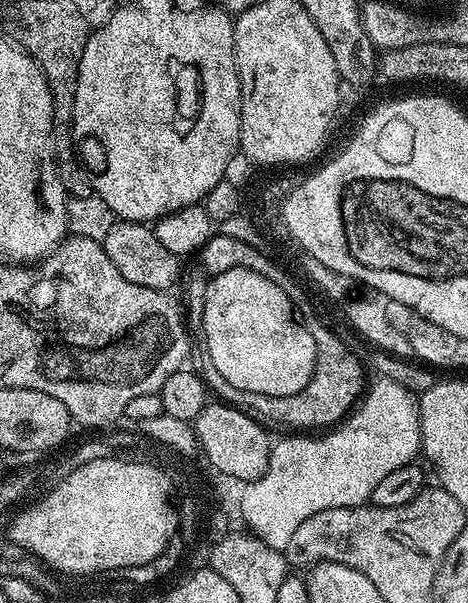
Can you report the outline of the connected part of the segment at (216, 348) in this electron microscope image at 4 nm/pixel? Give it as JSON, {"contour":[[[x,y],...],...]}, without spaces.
{"contour":[[[242,268],[211,276],[208,282],[209,285],[204,295],[203,321],[200,333],[201,336],[206,336],[204,348],[208,351],[212,363],[216,363],[216,371],[220,371],[220,375],[224,375],[224,379],[228,379],[228,383],[232,383],[232,387],[240,387],[240,391],[252,391],[256,395],[288,396],[303,391],[304,387],[308,386],[308,381],[312,379],[317,347],[316,343],[313,342],[312,335],[300,324],[288,295],[280,287],[272,283],[271,279],[266,279],[264,275],[256,274],[255,271]]]}

